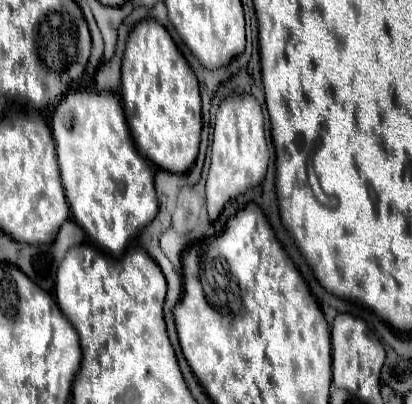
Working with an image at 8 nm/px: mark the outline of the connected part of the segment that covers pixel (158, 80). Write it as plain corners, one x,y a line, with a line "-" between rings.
142,20
128,34
122,58
120,96
138,152
164,172
188,172
198,156
200,144
200,88
192,68
172,42
166,28
156,20

